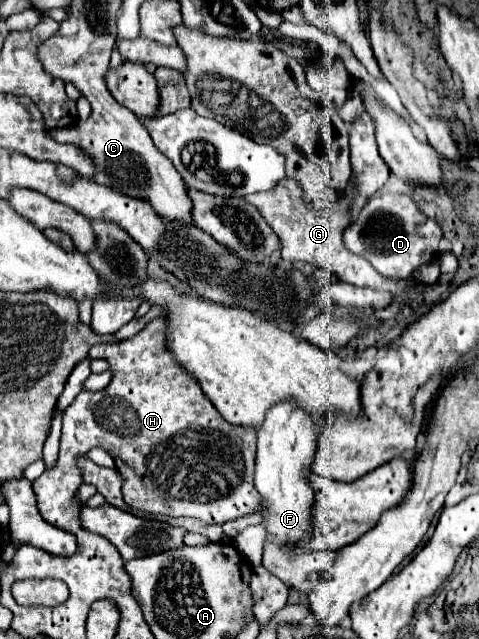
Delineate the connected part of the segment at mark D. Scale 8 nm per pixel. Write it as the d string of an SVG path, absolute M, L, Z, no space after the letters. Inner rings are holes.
M381 188L377 196L359 210L357 218L343 232L343 244L349 252L363 256L371 266L387 278L409 278L419 266L437 260L439 242L443 238L441 226L427 218L407 192L391 192Z

